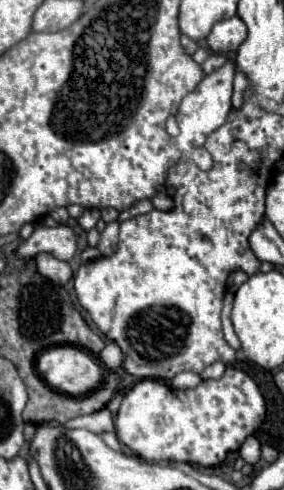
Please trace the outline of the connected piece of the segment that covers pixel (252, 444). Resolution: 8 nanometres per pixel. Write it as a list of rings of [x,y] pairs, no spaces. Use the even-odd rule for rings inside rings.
[[[249,436],[249,440],[245,440],[245,444],[241,446],[239,454],[243,456],[245,462],[257,464],[259,458],[261,458],[261,444],[259,444],[259,440],[255,436]]]

